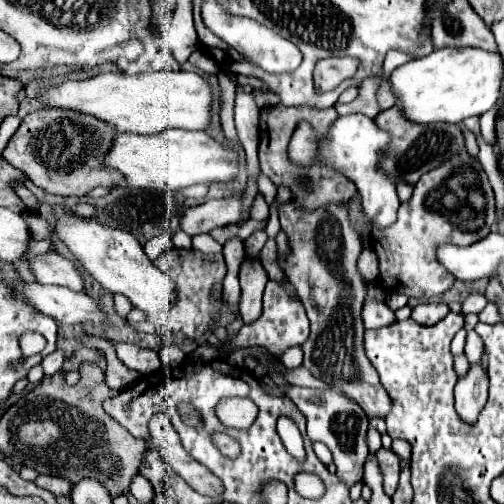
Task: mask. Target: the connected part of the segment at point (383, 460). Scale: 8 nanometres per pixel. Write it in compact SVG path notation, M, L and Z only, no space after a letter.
M380 448L376 452L376 460L378 460L378 466L380 466L380 472L382 472L382 486L384 486L384 492L388 496L392 496L398 488L398 476L400 476L400 464L398 464L398 458L392 458L390 456L390 450L386 448Z

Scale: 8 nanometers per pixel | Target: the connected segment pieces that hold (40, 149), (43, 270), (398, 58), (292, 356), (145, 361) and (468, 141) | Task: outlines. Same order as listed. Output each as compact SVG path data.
M40 108L22 120L2 156L44 192L58 196L86 196L98 186L114 188L124 178L118 170L104 166L104 158L112 148L114 138L116 128L104 120L76 110Z
M40 254L30 260L30 268L36 274L40 284L66 286L74 292L84 292L84 276L72 260L66 260L60 254Z
M390 50L388 56L386 56L386 60L384 60L384 72L390 74L394 68L398 68L400 64L404 64L404 62L408 62L408 60L410 60L410 56L400 54L400 52L396 52L396 50Z
M298 346L290 348L290 350L282 356L282 362L284 362L286 368L298 368L298 366L302 366L302 350L300 350Z
M114 342L114 348L116 348L116 354L124 362L126 368L136 370L136 372L140 372L144 376L158 370L158 368L162 368L160 356L154 350L144 350L140 346L126 344L126 342Z
M461 125L461 128L462 133L464 134L464 142L468 153L473 157L476 157L479 152L479 148L475 135L472 134L464 125Z

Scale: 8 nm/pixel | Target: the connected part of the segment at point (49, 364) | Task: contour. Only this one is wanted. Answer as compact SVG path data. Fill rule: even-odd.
M54 350L48 358L44 358L42 360L42 368L44 368L44 374L56 374L56 372L60 372L60 368L62 368L62 362L64 362L64 350Z

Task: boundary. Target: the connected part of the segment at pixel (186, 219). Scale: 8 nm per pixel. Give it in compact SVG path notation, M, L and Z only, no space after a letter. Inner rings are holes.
M242 192L234 194L230 198L222 200L208 200L200 206L186 208L180 216L180 230L184 230L190 236L204 234L214 230L216 226L234 224L240 218L242 210Z

